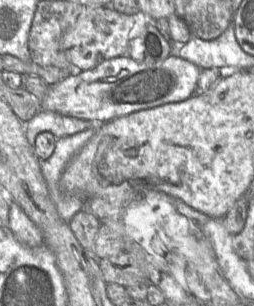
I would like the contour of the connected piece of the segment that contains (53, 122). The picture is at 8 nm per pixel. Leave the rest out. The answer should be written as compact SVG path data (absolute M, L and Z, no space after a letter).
M41 110L31 120L24 122L24 124L26 137L34 147L35 139L41 132L51 132L58 139L84 131L95 124L101 125L101 122L92 122L52 111Z

